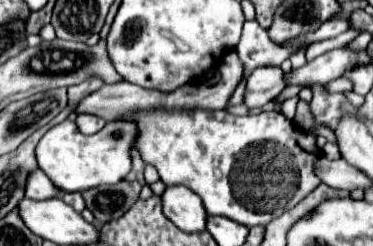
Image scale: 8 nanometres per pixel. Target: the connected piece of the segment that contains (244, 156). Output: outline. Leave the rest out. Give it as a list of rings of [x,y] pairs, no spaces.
[[[154,111],[154,113],[138,113],[138,115],[130,115],[130,117],[122,117],[122,119],[134,119],[138,121],[138,129],[140,129],[140,135],[138,135],[138,141],[136,141],[136,149],[140,149],[142,153],[142,159],[144,163],[150,163],[158,169],[158,175],[160,179],[168,185],[168,187],[174,187],[174,185],[184,185],[188,189],[192,189],[196,195],[202,197],[204,205],[206,205],[206,211],[216,217],[228,217],[236,223],[242,223],[246,227],[254,227],[254,225],[268,225],[272,219],[280,217],[284,211],[292,209],[294,205],[298,205],[308,193],[312,193],[320,181],[318,181],[318,175],[314,173],[314,167],[316,167],[316,161],[320,159],[320,149],[316,145],[316,133],[312,131],[306,131],[306,129],[300,129],[296,127],[292,121],[288,121],[280,111],[262,111],[258,115],[246,115],[246,117],[236,117],[236,115],[230,115],[226,111]]]

